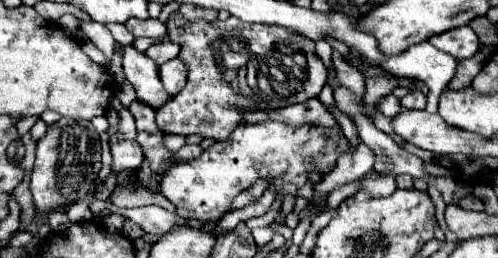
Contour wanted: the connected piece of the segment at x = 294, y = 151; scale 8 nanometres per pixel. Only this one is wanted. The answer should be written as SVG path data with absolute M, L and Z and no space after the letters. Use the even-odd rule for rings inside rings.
M242 122L228 140L216 142L202 152L200 158L176 164L164 176L164 196L176 206L180 218L196 218L200 222L220 220L232 200L258 178L272 178L276 192L294 194L308 184L308 172L320 170L330 172L336 166L336 158L348 150L348 140L338 128L322 126L288 126L282 122ZM342 144L342 148L340 148Z

